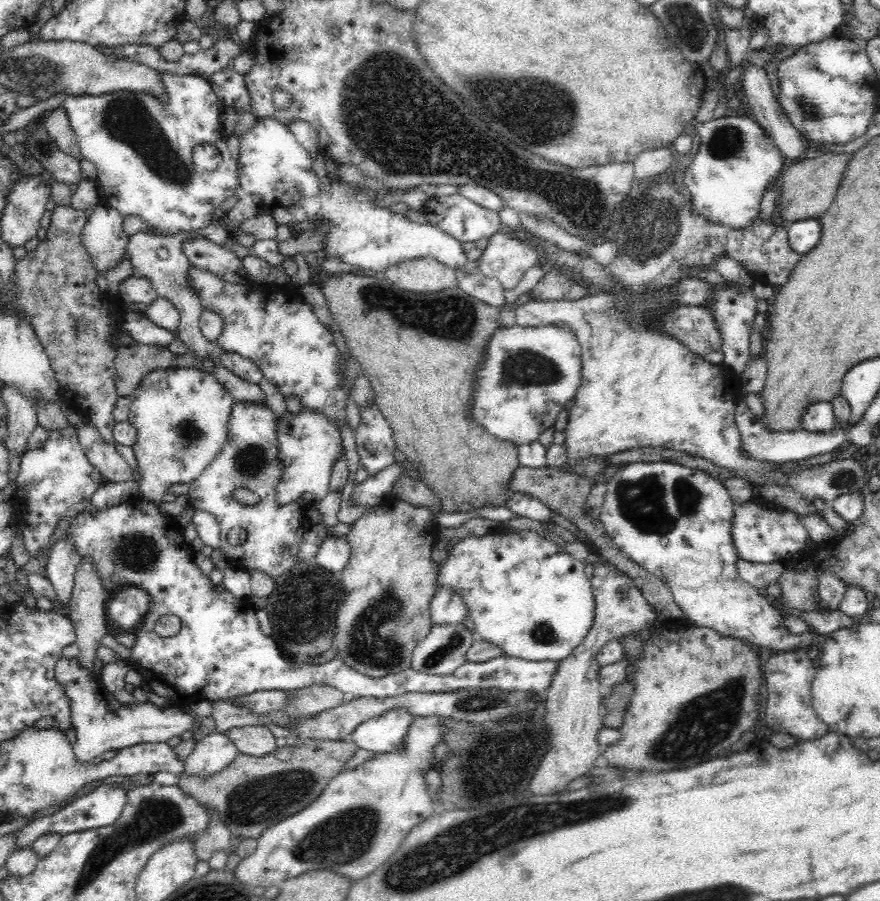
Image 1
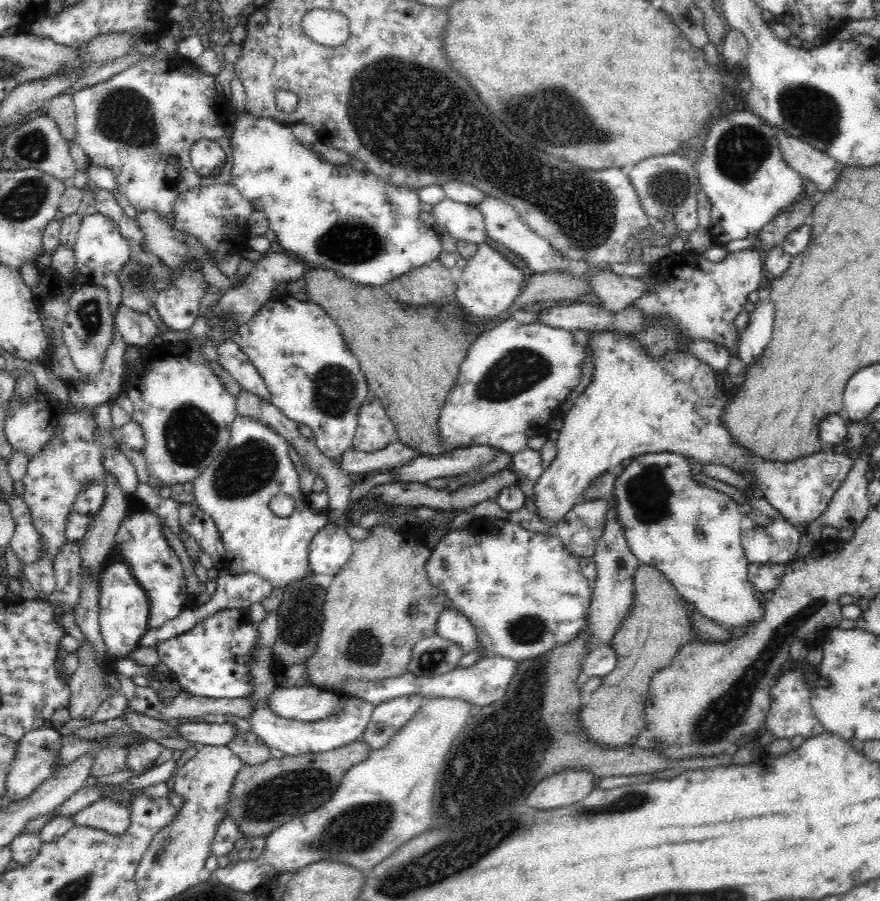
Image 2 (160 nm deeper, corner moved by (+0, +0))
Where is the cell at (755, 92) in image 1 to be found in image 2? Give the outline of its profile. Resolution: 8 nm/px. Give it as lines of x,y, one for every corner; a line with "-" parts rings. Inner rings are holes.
775,132
784,161
802,180
813,183
813,187
816,187
815,202
819,203
823,196
838,184
838,178
845,167
833,160
830,155
792,138
787,132

